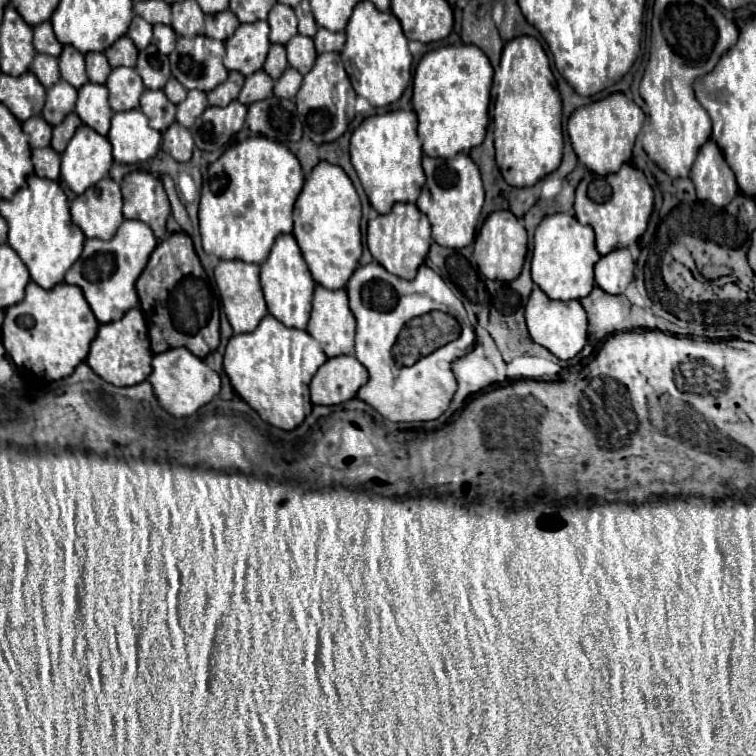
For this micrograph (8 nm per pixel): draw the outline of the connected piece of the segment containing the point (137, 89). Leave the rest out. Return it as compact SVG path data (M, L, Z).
M128 67L112 69L106 87L110 91L110 107L116 113L136 109L138 99L144 91L140 75L136 73L136 69L128 69Z

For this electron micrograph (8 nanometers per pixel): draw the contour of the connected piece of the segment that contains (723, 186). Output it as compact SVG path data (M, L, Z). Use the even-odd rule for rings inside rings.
M712 139L702 145L690 171L690 179L696 187L696 197L716 207L726 207L738 195L734 173Z

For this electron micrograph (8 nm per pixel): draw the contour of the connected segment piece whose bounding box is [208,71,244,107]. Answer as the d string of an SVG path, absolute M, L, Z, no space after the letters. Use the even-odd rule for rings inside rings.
M232 71L224 83L220 83L216 89L212 89L212 91L208 93L210 105L216 105L216 107L228 105L230 101L234 101L234 99L238 97L242 85L244 85L244 75Z

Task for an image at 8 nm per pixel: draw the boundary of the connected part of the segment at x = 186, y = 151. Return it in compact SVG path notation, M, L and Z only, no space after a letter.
M174 123L162 133L162 149L170 153L176 161L190 161L194 141L190 129L182 127L180 123Z

